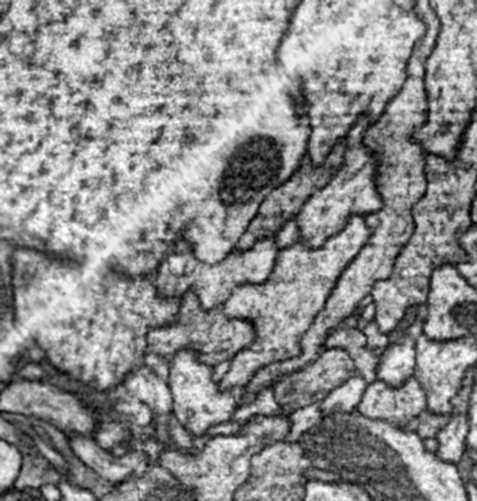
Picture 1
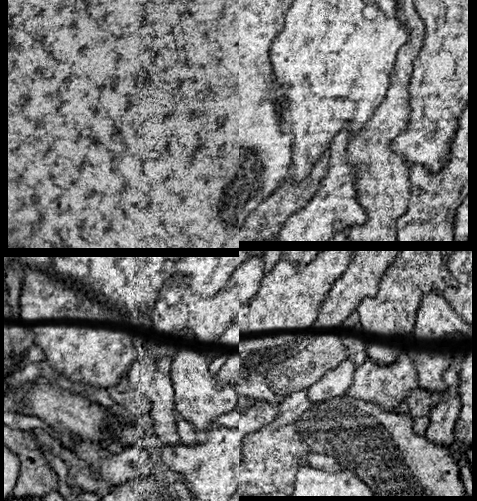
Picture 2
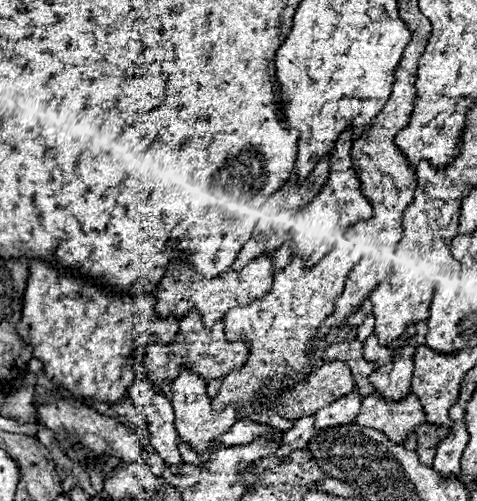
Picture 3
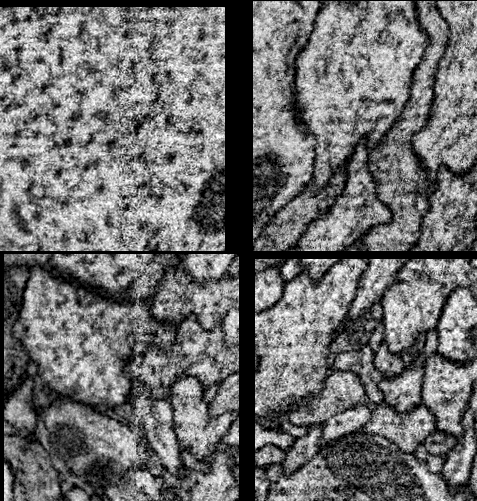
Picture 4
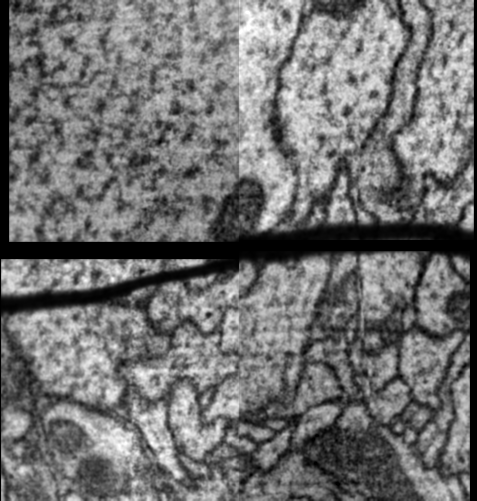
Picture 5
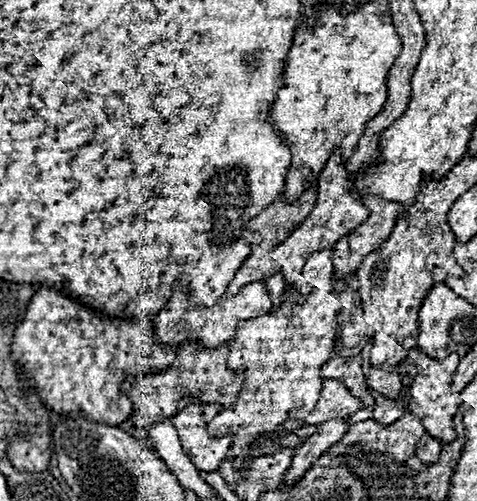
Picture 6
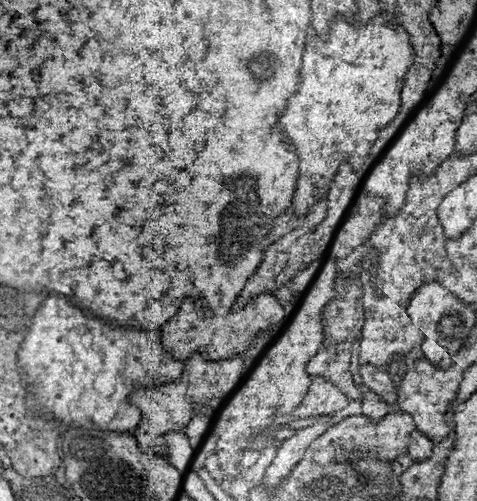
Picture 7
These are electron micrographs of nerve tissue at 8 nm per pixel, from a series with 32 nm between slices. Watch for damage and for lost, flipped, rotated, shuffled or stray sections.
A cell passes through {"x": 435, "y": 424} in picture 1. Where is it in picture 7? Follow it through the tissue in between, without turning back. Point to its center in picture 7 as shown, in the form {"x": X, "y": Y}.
{"x": 421, "y": 446}

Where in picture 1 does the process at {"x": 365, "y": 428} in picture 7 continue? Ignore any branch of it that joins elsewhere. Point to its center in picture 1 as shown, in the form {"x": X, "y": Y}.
{"x": 379, "y": 402}

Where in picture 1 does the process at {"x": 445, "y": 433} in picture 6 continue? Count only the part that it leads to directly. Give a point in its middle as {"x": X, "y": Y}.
{"x": 439, "y": 369}

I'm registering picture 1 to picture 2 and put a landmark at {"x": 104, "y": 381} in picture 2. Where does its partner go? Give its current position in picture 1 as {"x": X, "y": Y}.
{"x": 103, "y": 387}

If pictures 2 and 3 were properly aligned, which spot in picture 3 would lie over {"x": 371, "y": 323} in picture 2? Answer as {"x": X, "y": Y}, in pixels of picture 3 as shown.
{"x": 384, "y": 309}

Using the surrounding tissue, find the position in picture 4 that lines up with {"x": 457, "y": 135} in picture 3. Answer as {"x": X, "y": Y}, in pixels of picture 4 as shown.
{"x": 476, "y": 137}

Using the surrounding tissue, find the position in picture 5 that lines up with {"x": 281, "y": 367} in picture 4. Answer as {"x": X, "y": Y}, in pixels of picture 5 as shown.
{"x": 256, "y": 353}

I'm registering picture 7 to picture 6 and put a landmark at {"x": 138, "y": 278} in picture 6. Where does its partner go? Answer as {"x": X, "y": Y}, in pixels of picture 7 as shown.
{"x": 148, "y": 284}

